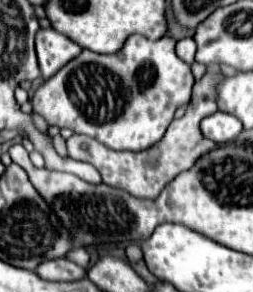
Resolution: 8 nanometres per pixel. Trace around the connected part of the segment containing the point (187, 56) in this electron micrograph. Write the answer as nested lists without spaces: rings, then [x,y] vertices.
[[[183,38],[183,40],[179,40],[177,42],[177,50],[179,50],[179,56],[181,56],[181,60],[185,60],[187,64],[193,64],[193,60],[195,60],[195,50],[197,46],[195,46],[195,40],[193,38]]]

